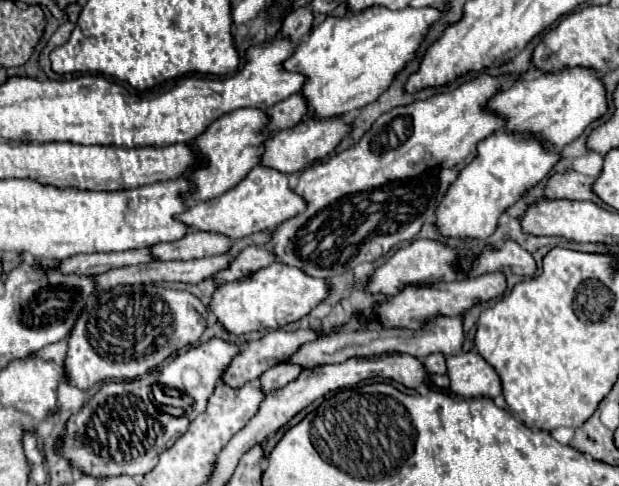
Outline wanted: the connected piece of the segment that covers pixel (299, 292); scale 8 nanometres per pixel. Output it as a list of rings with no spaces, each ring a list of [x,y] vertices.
[[[274,262],[268,268],[258,270],[252,278],[242,278],[230,284],[222,284],[208,308],[216,318],[224,324],[224,328],[232,334],[246,334],[252,330],[278,330],[290,322],[304,318],[310,310],[314,310],[320,302],[324,302],[330,294],[330,282],[324,278],[312,278],[304,274],[304,270],[296,270],[294,266],[284,266],[282,262]]]

